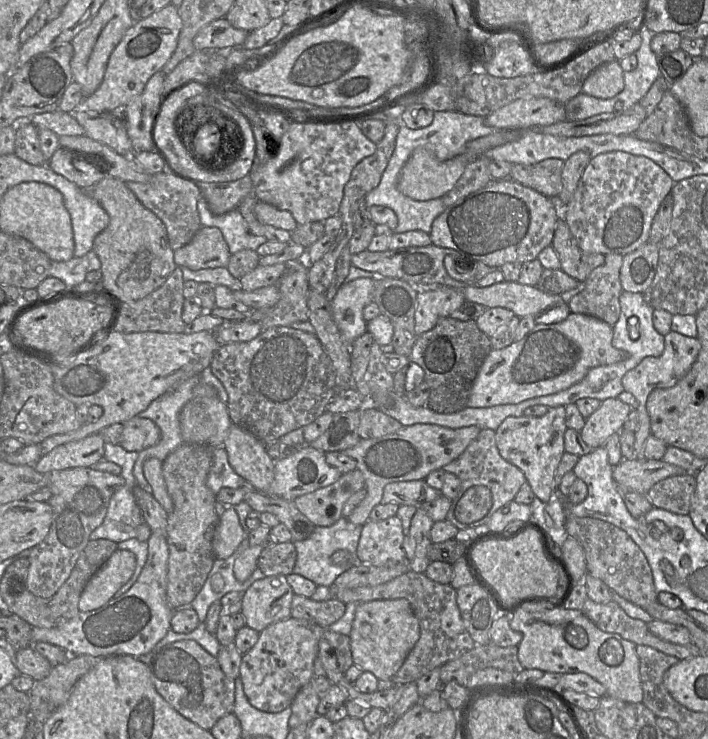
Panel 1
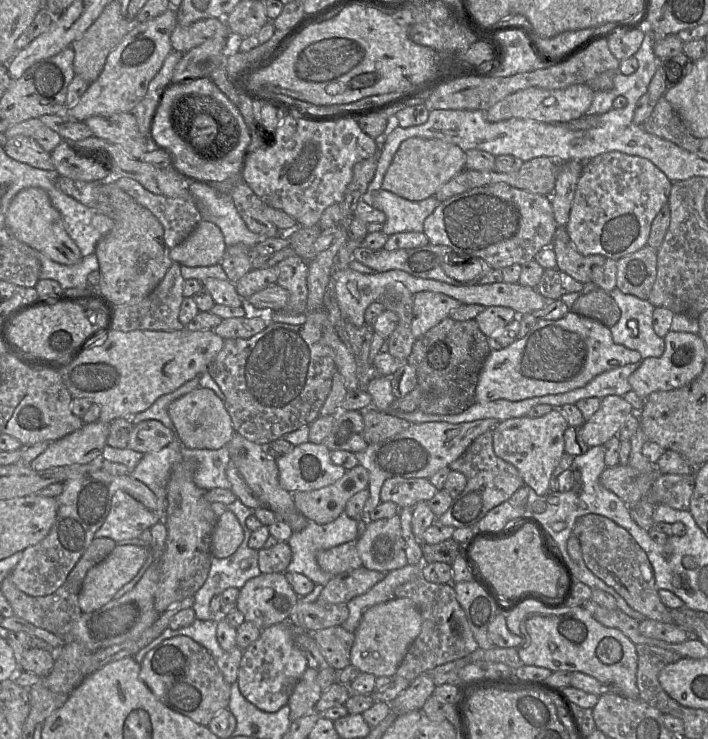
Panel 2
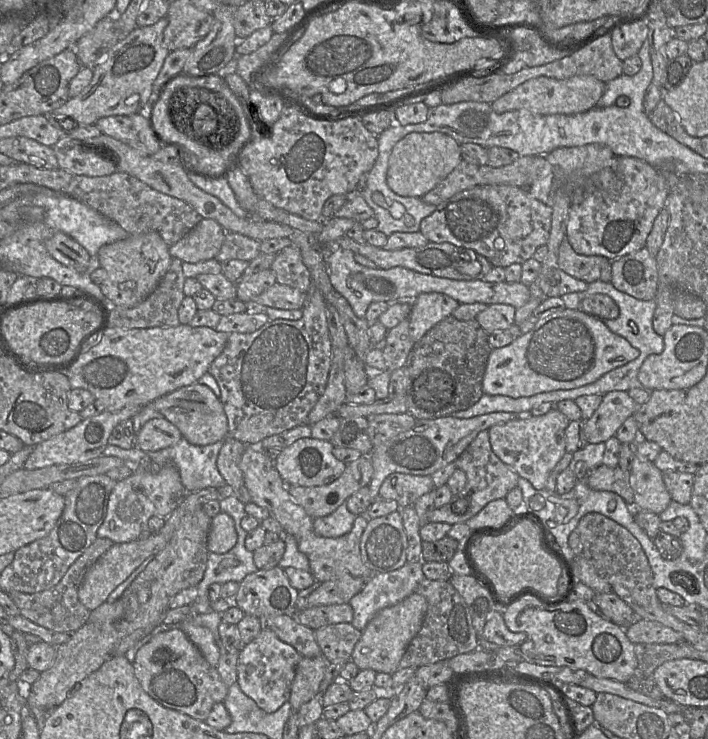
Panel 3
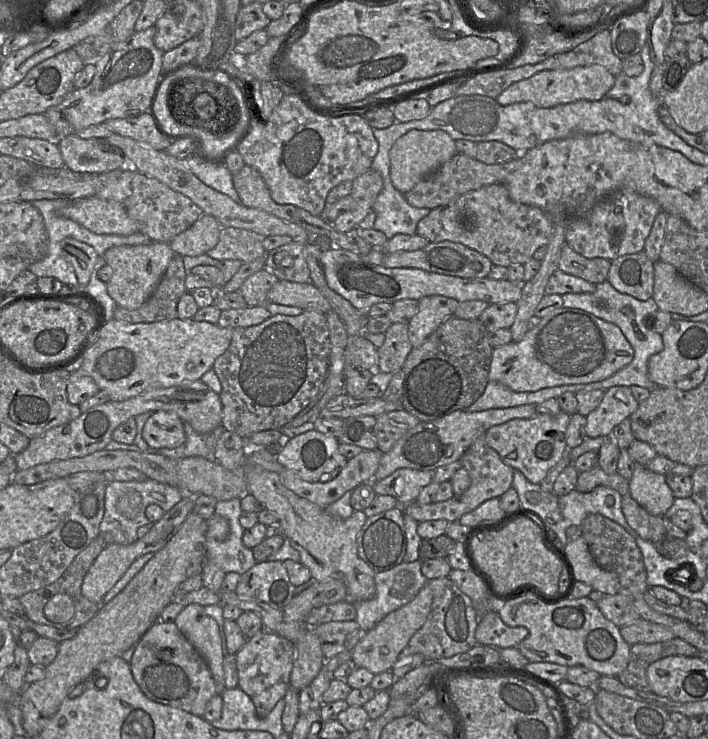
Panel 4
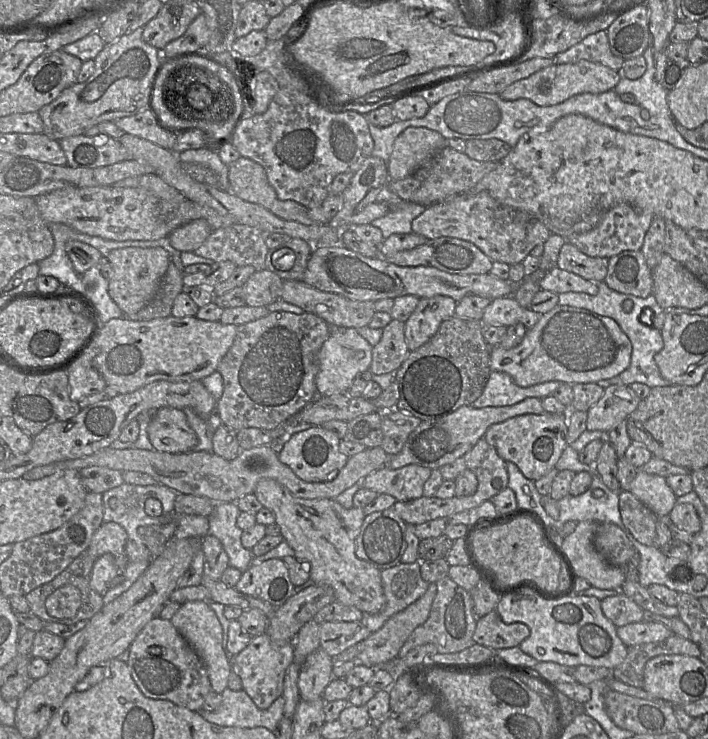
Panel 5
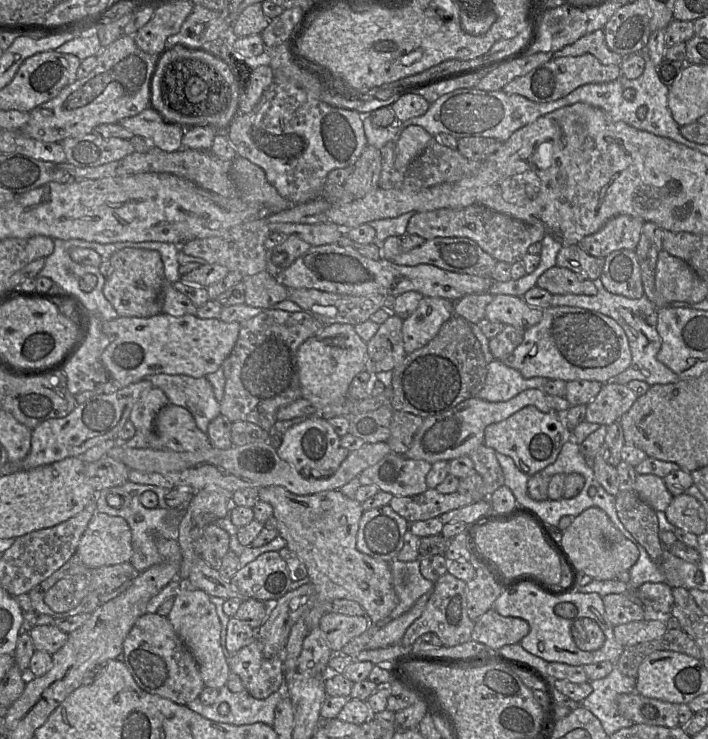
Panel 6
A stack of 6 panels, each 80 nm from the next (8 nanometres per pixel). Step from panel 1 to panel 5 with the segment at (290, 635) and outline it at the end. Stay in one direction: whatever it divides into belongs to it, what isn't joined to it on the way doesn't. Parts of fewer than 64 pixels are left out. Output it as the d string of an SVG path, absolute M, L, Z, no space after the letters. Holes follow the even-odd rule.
M264 633L253 637L249 644L234 657L234 668L241 679L242 689L259 709L265 710L283 694L285 673L293 661L292 642L273 642Z

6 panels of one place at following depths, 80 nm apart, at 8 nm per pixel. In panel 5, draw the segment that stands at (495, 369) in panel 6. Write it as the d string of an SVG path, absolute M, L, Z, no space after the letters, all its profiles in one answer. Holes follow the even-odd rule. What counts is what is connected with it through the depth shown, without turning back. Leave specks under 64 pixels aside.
M491 371L483 393L472 406L484 408L488 406L510 406L529 397L543 399L562 385L561 381L549 381L529 387L518 386L505 372Z

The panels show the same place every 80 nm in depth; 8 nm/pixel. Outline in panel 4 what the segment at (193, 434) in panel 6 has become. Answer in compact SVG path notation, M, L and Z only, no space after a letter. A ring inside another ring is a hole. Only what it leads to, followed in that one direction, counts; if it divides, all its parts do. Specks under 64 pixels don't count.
M164 410L151 414L142 436L153 449L177 448L187 439L184 422L176 413Z

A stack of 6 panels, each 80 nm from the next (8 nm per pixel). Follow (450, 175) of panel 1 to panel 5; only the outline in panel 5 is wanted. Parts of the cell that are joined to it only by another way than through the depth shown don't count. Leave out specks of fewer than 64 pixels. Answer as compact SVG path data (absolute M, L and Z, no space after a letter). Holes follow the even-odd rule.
M408 127L394 141L387 170L391 180L402 180L447 146L446 138L425 127Z

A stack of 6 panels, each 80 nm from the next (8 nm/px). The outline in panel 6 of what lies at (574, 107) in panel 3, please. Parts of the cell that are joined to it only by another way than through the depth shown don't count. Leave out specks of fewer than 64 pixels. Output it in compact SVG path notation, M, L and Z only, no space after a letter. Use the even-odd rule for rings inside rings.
M590 54L576 57L554 58L524 76L517 77L503 87L507 94L521 95L537 103L548 103L561 99L580 86L592 83L607 83L616 80L621 75L619 66L603 65Z

